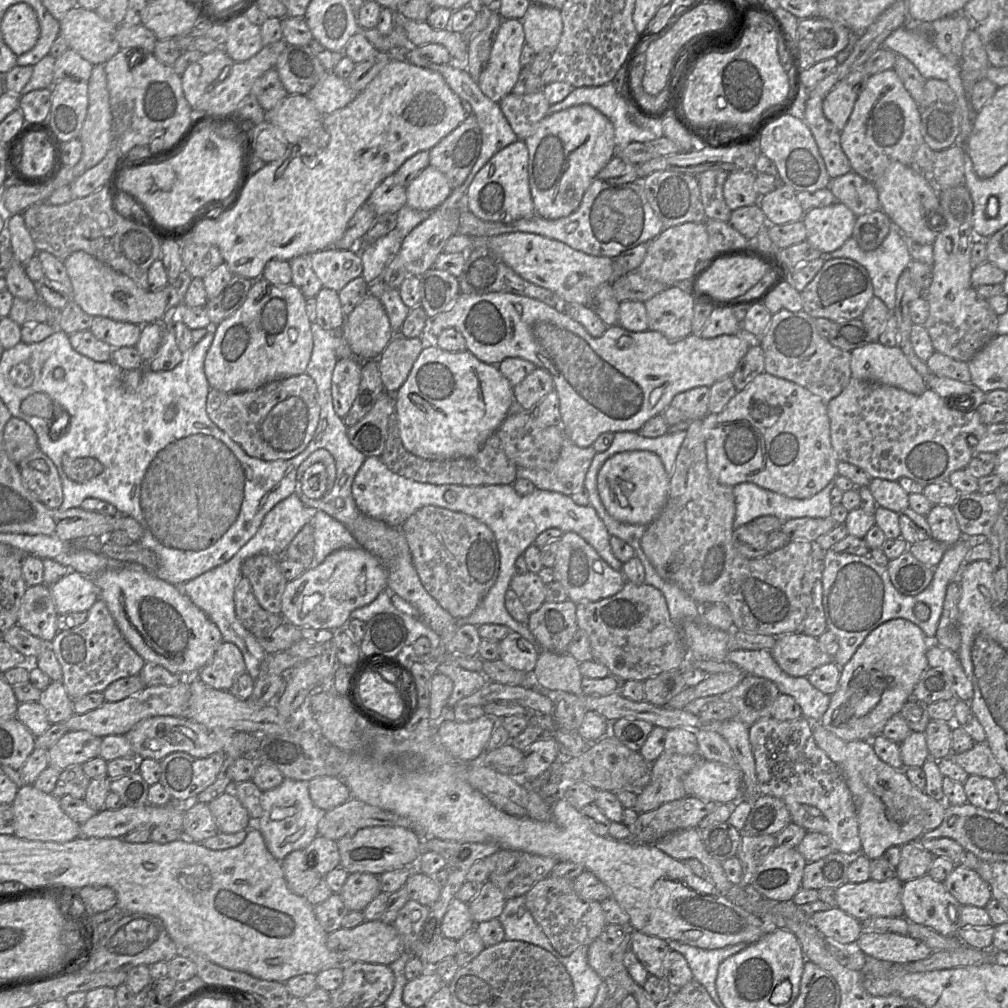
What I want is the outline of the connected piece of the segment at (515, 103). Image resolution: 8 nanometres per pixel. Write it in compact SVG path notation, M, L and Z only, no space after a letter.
M542 90L525 95L511 92L498 104L519 140L533 133L537 123L548 115L550 107Z

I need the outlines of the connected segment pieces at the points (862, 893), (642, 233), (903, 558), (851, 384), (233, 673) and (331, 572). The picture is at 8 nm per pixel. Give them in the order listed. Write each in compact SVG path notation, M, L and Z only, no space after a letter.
M896 876L884 881L846 882L835 889L836 907L865 921L874 917L902 917L901 882Z
M597 177L584 193L579 207L569 216L551 220L536 214L531 219L503 225L508 227L508 233L535 233L586 254L612 259L641 243L652 241L664 230L662 220L645 195L642 181L612 184Z
M909 551L890 560L887 565L894 587L908 596L919 594L931 583L933 569L920 562Z
M853 377L850 379L842 392L826 404L826 407L830 422L831 445L839 461L848 462L859 467L860 469L864 470L871 478L898 481L900 478L905 477L920 483L923 487L927 486L928 484L948 481L951 473L956 470L965 469L974 456L974 447L984 437L988 426L981 420L977 410L967 412L965 408L966 404L959 405L959 408L957 409L950 407L946 400L932 389L928 388L922 394L914 395L894 386L866 380L859 380Z
M223 641L212 660L194 676L215 689L229 691L245 672L246 666L239 648L233 643Z
M360 546L343 548L287 583L281 615L297 627L339 631L346 627L353 610L368 605L387 589L387 581L386 567L372 553Z

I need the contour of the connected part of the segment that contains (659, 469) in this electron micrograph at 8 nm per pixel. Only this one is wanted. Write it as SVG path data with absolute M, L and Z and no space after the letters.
M646 450L616 453L603 464L597 476L597 488L605 509L617 521L628 524L651 524L667 503L669 487L670 477L662 460Z

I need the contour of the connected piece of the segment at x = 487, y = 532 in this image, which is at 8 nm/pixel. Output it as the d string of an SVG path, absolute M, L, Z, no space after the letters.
M425 506L401 526L419 579L455 620L469 616L495 584L500 555L491 529L476 518L438 506Z

